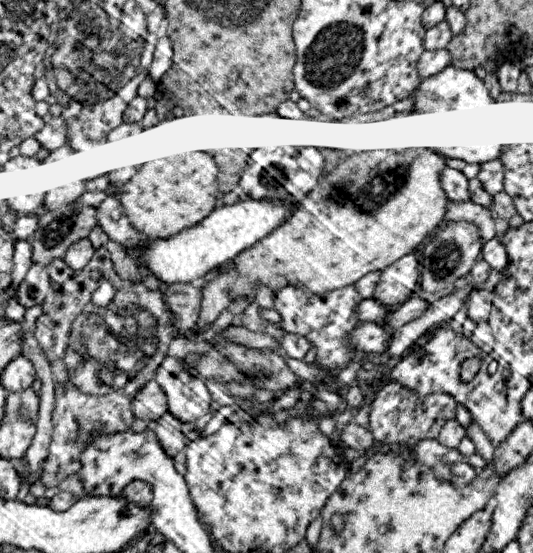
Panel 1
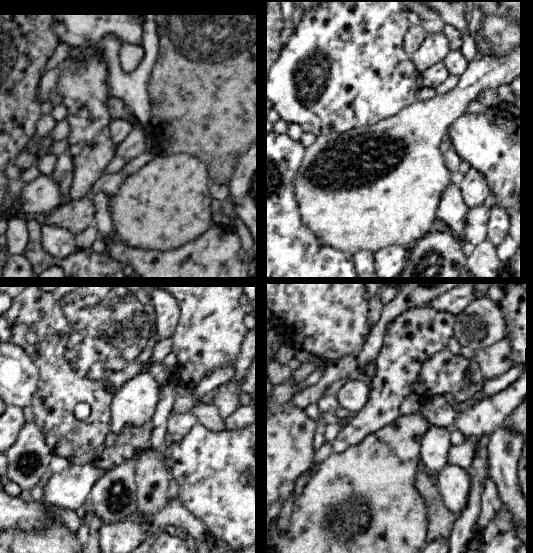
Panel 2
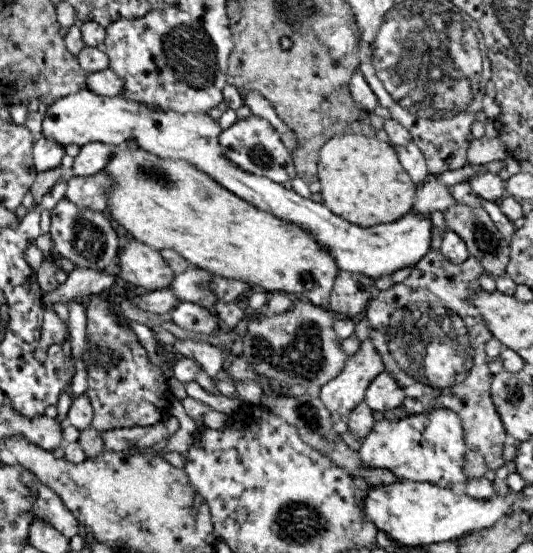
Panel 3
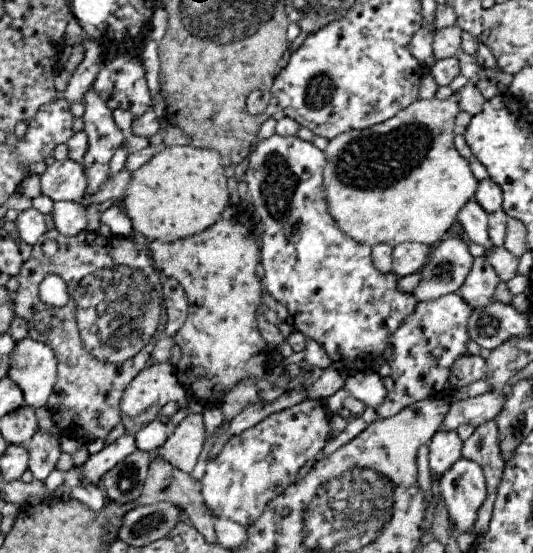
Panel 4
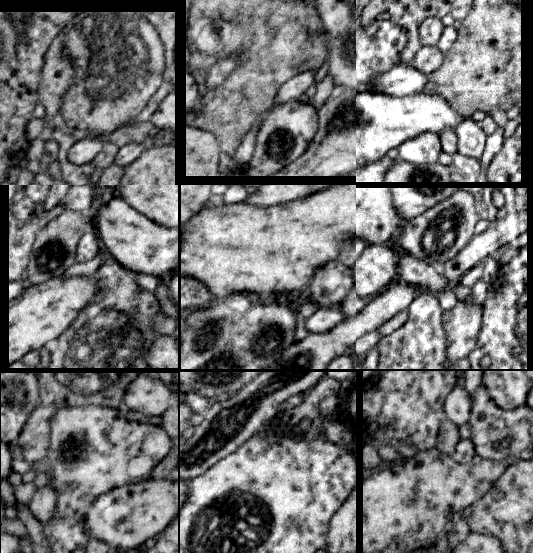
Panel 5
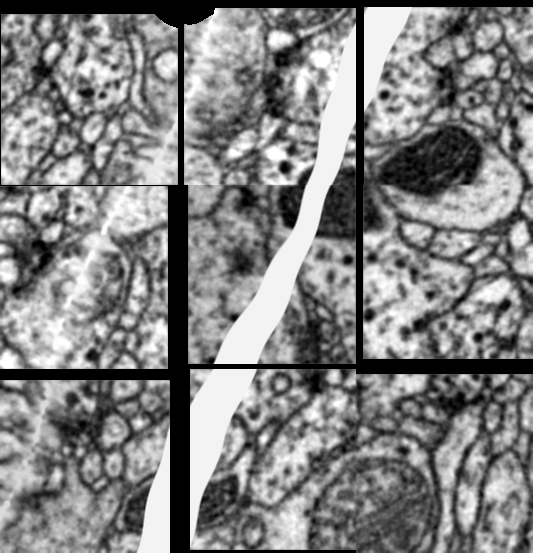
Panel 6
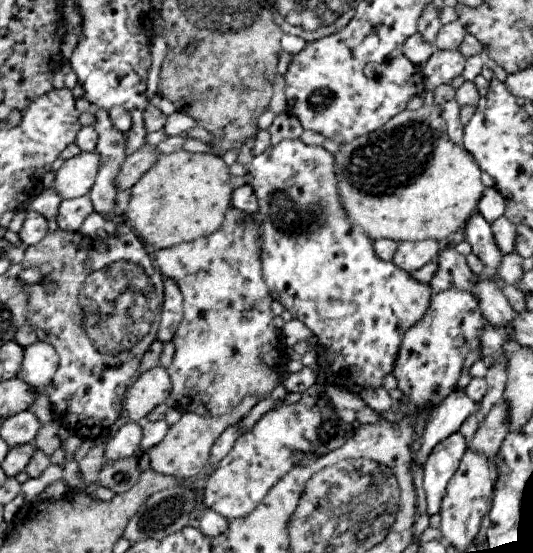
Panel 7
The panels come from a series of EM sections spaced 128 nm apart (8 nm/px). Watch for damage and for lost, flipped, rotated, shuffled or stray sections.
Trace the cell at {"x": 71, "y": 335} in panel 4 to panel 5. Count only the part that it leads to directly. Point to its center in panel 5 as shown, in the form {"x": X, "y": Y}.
{"x": 101, "y": 356}

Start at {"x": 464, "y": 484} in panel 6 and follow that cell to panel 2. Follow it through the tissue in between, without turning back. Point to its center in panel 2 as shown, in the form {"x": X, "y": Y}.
{"x": 436, "y": 445}

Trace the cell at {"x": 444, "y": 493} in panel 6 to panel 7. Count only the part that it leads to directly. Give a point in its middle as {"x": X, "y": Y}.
{"x": 448, "y": 417}

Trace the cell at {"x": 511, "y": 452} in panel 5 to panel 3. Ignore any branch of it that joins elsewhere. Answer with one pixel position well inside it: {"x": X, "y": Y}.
{"x": 4, "y": 422}

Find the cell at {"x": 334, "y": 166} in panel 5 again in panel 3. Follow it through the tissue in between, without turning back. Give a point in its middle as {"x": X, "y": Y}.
{"x": 87, "y": 118}

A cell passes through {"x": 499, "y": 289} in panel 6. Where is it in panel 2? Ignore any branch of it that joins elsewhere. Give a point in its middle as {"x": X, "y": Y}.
{"x": 421, "y": 333}

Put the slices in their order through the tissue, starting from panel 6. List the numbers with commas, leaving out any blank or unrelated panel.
6, 7, 4, 2, 1, 3, 5

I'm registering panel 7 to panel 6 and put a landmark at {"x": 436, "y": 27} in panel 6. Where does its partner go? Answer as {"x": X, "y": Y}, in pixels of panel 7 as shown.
{"x": 407, "y": 21}

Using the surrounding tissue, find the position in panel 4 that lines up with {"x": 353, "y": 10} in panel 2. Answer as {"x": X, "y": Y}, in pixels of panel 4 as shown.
{"x": 366, "y": 8}

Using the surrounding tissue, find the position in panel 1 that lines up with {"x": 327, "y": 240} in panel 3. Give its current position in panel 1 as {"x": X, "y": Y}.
{"x": 206, "y": 249}

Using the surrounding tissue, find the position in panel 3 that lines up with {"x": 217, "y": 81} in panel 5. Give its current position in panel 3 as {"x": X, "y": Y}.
{"x": 323, "y": 90}

